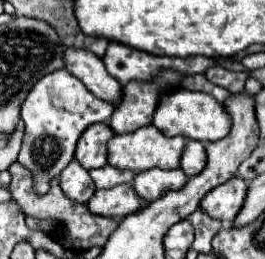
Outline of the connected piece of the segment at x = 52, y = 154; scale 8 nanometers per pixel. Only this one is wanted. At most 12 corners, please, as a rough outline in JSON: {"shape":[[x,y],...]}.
{"shape":[[67,70],[21,106],[17,162],[45,194],[83,130],[115,110]]}

